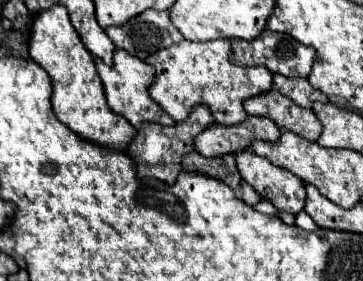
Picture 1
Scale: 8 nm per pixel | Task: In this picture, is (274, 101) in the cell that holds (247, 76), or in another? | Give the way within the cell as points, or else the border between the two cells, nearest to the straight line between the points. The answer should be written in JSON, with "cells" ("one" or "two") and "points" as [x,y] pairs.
{"cells":"two","points":[[247,116],[246,110],[243,106],[244,101],[247,101],[252,97],[256,97],[256,95],[267,93],[268,91],[271,91],[273,88]]}

